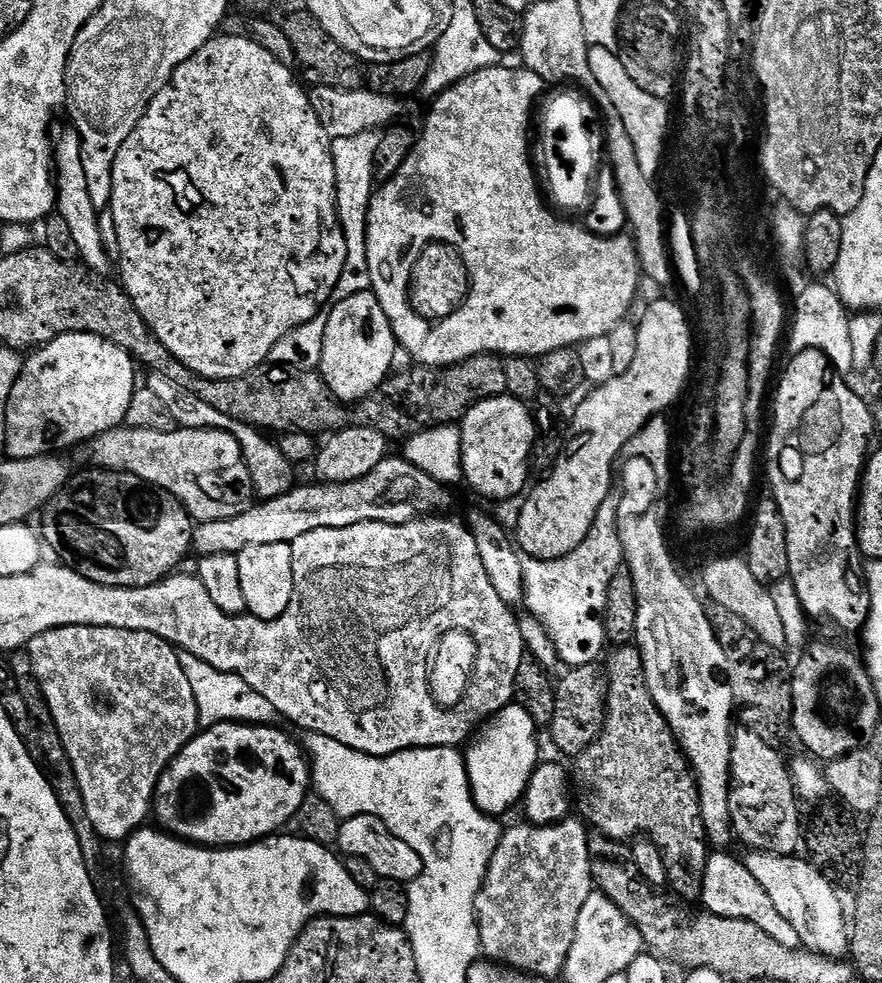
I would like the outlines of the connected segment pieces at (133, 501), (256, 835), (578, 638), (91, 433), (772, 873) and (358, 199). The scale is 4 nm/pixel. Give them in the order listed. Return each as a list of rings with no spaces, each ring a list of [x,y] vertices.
[[[92,470],[88,476],[88,485],[85,488],[76,488],[73,492],[69,490],[61,490],[58,495],[49,500],[42,509],[42,517],[44,516],[44,532],[42,528],[42,540],[45,545],[48,544],[57,552],[59,559],[65,565],[72,568],[82,578],[89,579],[90,582],[100,583],[104,587],[122,587],[122,588],[145,588],[151,584],[158,584],[161,580],[173,575],[177,571],[176,568],[184,560],[187,552],[193,551],[192,534],[194,531],[194,521],[191,514],[184,509],[184,504],[178,498],[174,498],[170,493],[163,490],[153,490],[149,485],[144,483],[142,478],[132,476],[129,472],[113,472],[105,470]]]
[[[225,722],[205,727],[199,734],[193,736],[191,742],[173,758],[172,763],[160,775],[156,787],[156,796],[152,799],[152,812],[155,823],[170,836],[177,836],[180,840],[187,840],[189,844],[201,846],[239,846],[254,844],[273,834],[279,833],[287,825],[288,819],[302,806],[304,799],[310,795],[310,765],[308,757],[301,745],[296,744],[277,726],[257,726],[255,724],[241,724],[239,722]]]
[[[613,494],[606,498],[606,502],[602,502],[602,506],[596,515],[594,526],[590,530],[590,534],[582,542],[582,546],[578,546],[578,550],[574,550],[569,556],[563,556],[557,560],[539,560],[533,556],[521,555],[520,561],[522,562],[522,582],[524,583],[524,603],[523,607],[528,608],[527,615],[533,620],[540,621],[540,624],[547,630],[548,636],[554,642],[556,647],[556,654],[561,665],[566,664],[569,669],[587,664],[595,664],[605,655],[606,641],[604,638],[604,611],[606,610],[606,594],[610,590],[610,582],[614,582],[614,574],[618,574],[620,568],[625,567],[626,561],[624,558],[624,544],[620,540],[620,529],[622,527],[619,520],[619,495]]]
[[[71,332],[70,334],[55,336],[49,344],[40,345],[40,347],[35,349],[29,356],[32,357],[30,357],[29,360],[27,357],[27,359],[23,361],[20,369],[20,377],[14,382],[12,393],[8,399],[6,418],[2,421],[2,428],[4,428],[4,444],[8,447],[7,455],[11,457],[11,459],[29,460],[35,456],[60,454],[63,453],[63,448],[72,448],[75,444],[80,444],[82,442],[84,444],[85,442],[92,441],[104,431],[110,431],[110,429],[123,425],[125,421],[127,421],[130,402],[138,387],[138,381],[136,381],[138,364],[126,350],[114,346],[114,342],[110,342],[106,338],[98,338],[89,332]]]
[[[753,851],[748,856],[744,860],[746,868],[766,890],[778,914],[797,931],[801,945],[809,952],[843,959],[849,953],[850,932],[835,885],[806,858]]]
[[[363,132],[354,138],[332,140],[332,157],[337,186],[337,213],[345,234],[345,264],[364,264],[368,259],[368,207],[372,201],[374,185],[374,150],[378,150],[381,133]]]

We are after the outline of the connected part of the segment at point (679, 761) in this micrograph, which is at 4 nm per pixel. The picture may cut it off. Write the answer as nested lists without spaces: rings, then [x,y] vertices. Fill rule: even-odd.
[[[636,646],[617,647],[607,653],[607,660],[608,700],[605,706],[604,728],[595,742],[580,756],[575,757],[573,764],[576,765],[571,765],[570,768],[575,811],[580,811],[581,813],[577,813],[593,829],[596,827],[595,831],[599,835],[607,836],[609,840],[628,842],[637,834],[643,834],[652,841],[662,856],[668,884],[673,888],[671,891],[681,901],[699,901],[704,886],[704,871],[710,855],[710,844],[700,813],[700,794],[696,777],[677,744],[676,734],[651,697],[639,649]]]

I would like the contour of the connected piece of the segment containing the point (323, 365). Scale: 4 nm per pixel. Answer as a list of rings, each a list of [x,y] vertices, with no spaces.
[[[371,290],[356,293],[345,301],[331,305],[330,311],[332,313],[328,312],[326,316],[328,320],[324,338],[325,346],[318,373],[338,401],[357,402],[365,399],[388,380],[393,371],[394,354],[398,350],[398,337],[392,328],[392,317],[386,314],[386,310]]]

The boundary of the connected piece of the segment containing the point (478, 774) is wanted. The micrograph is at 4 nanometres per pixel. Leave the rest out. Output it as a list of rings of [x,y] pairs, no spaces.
[[[515,702],[498,710],[479,725],[474,739],[467,745],[469,748],[464,764],[468,768],[473,802],[485,815],[500,818],[503,812],[510,811],[515,804],[517,807],[523,801],[527,784],[542,760],[536,733],[538,727],[534,719]]]

